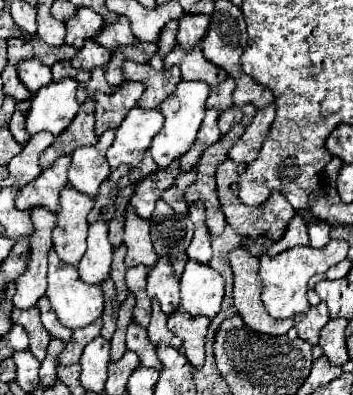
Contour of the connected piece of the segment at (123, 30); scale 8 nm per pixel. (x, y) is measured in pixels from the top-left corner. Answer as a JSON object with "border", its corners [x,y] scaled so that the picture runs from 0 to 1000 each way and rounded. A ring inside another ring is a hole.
{"border":[[[334,41],[329,61],[306,61],[295,56],[295,76],[272,91],[272,106],[306,127],[329,127],[334,116],[351,111],[374,111],[380,106],[380,86],[368,81],[368,56],[351,41]]]}

